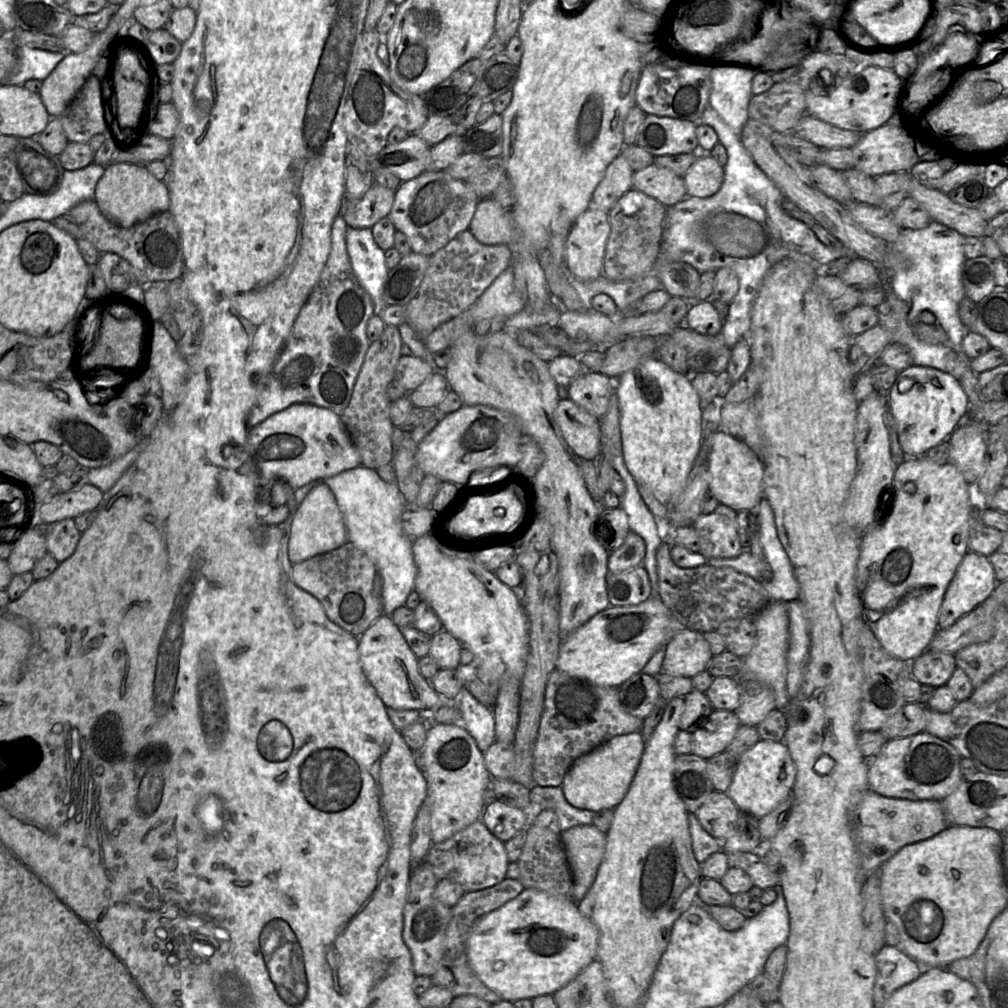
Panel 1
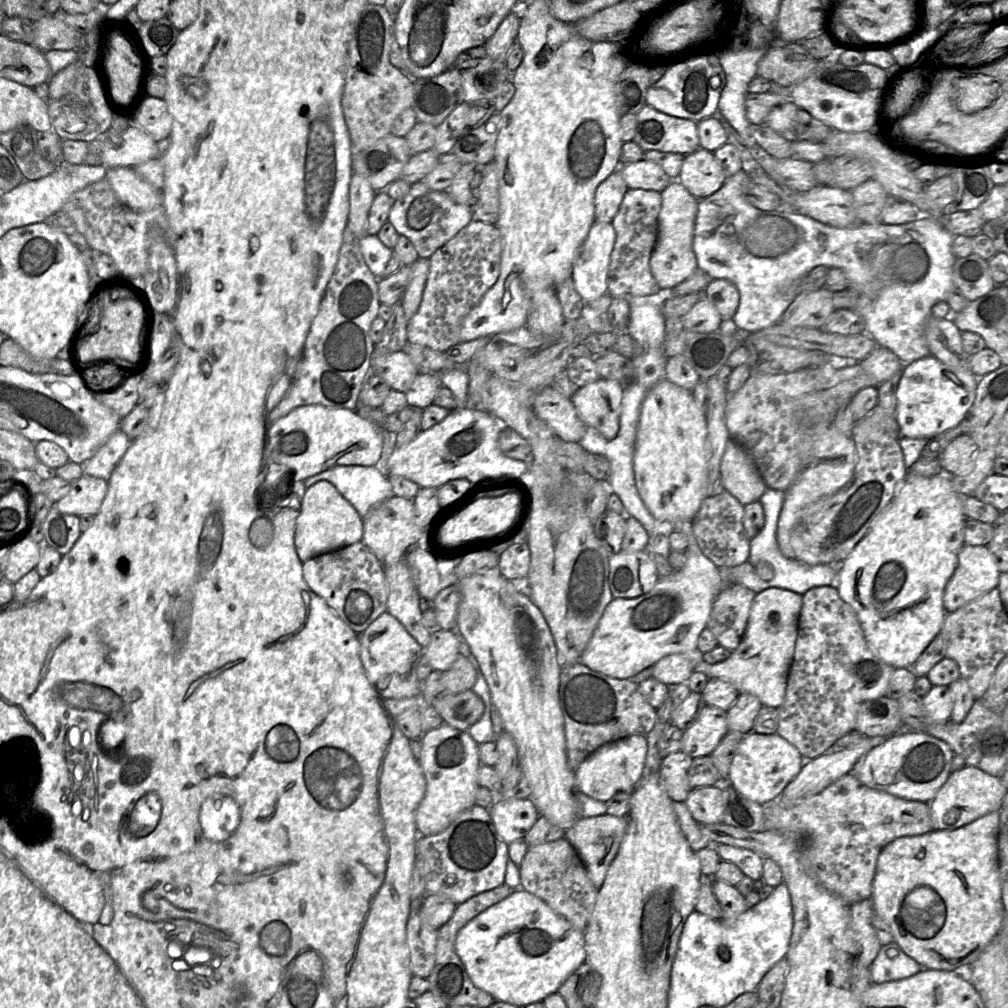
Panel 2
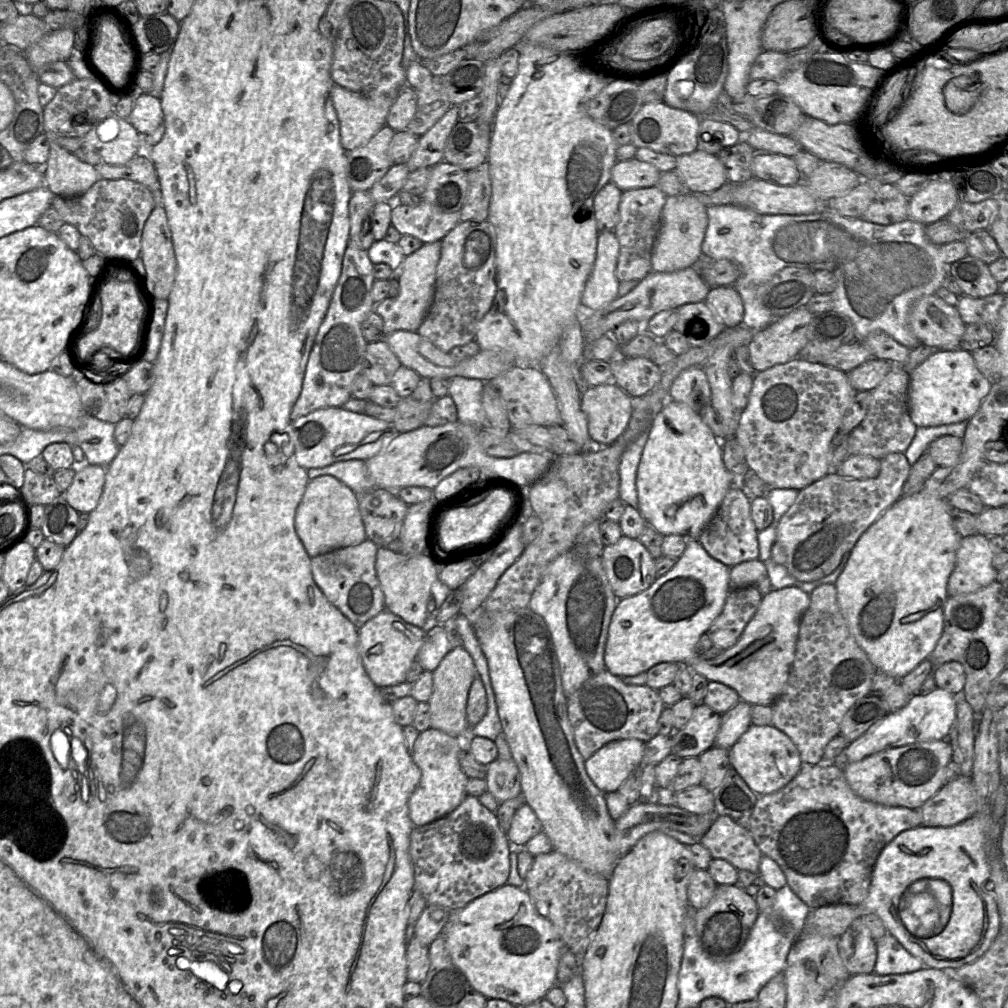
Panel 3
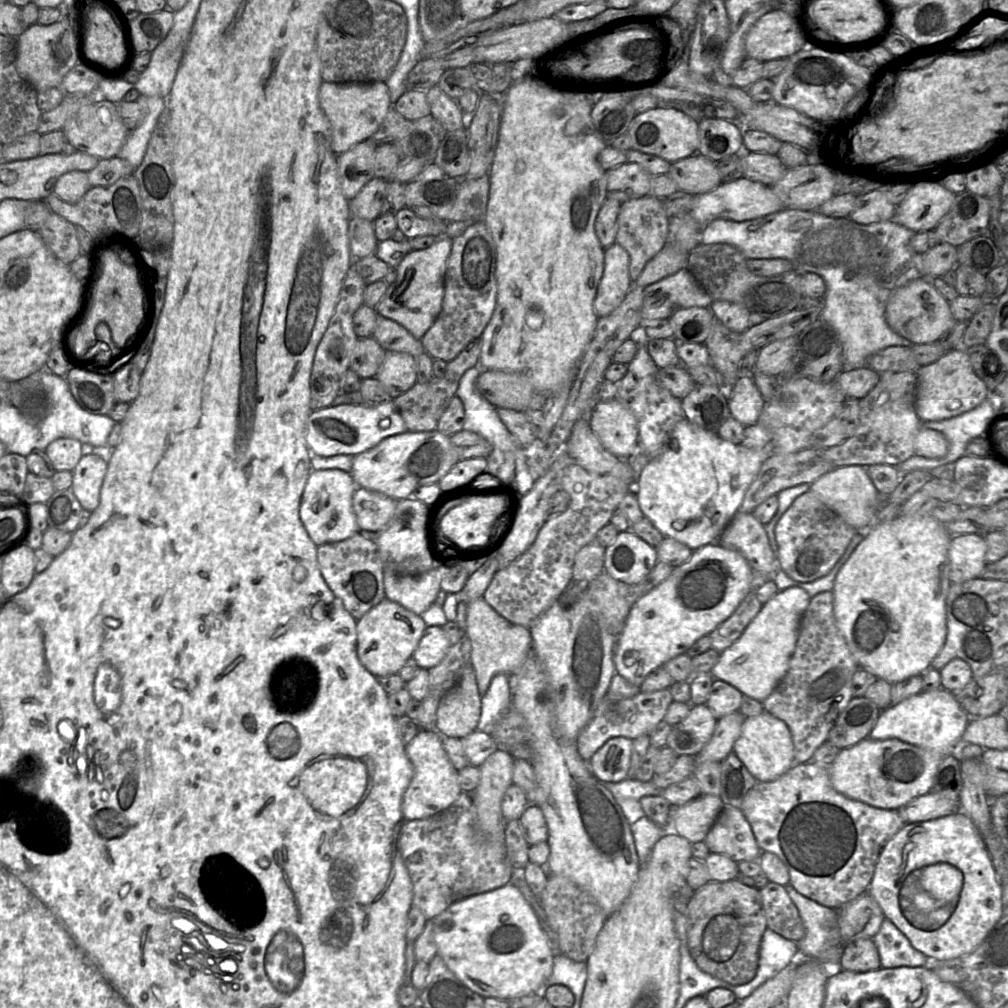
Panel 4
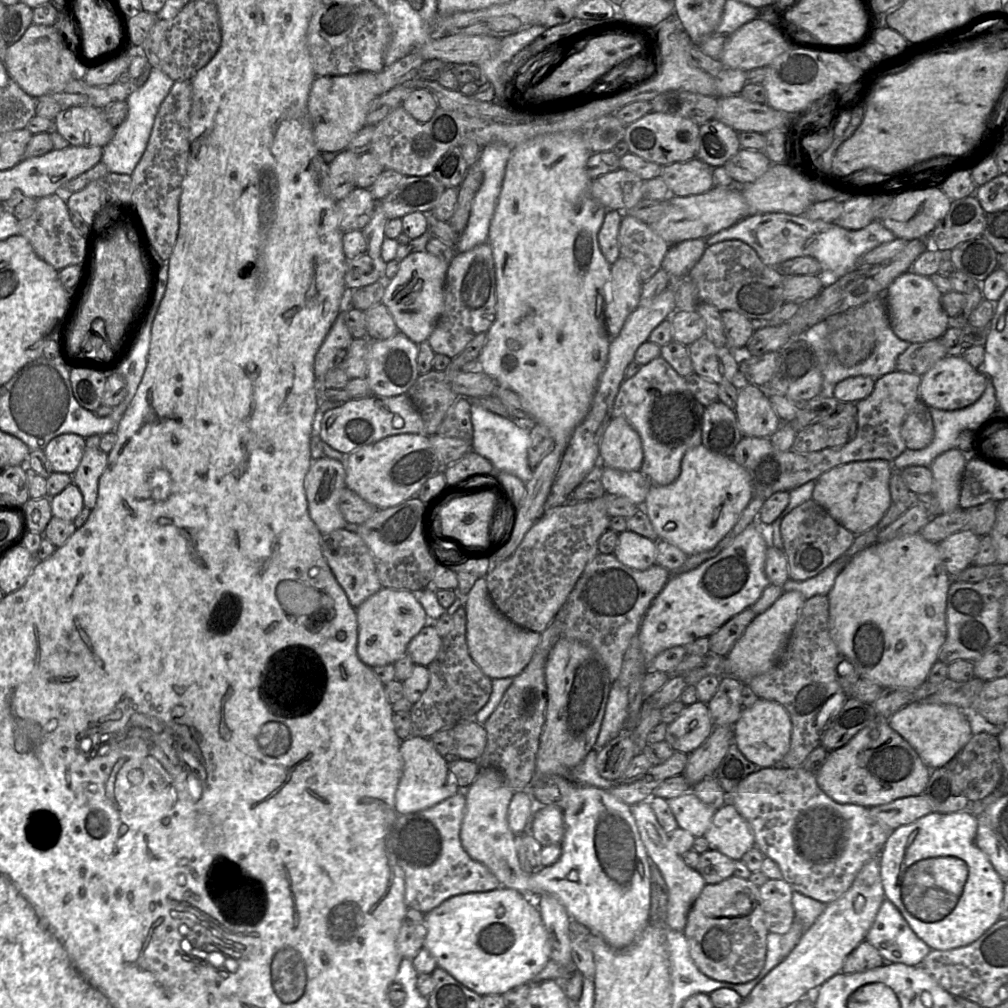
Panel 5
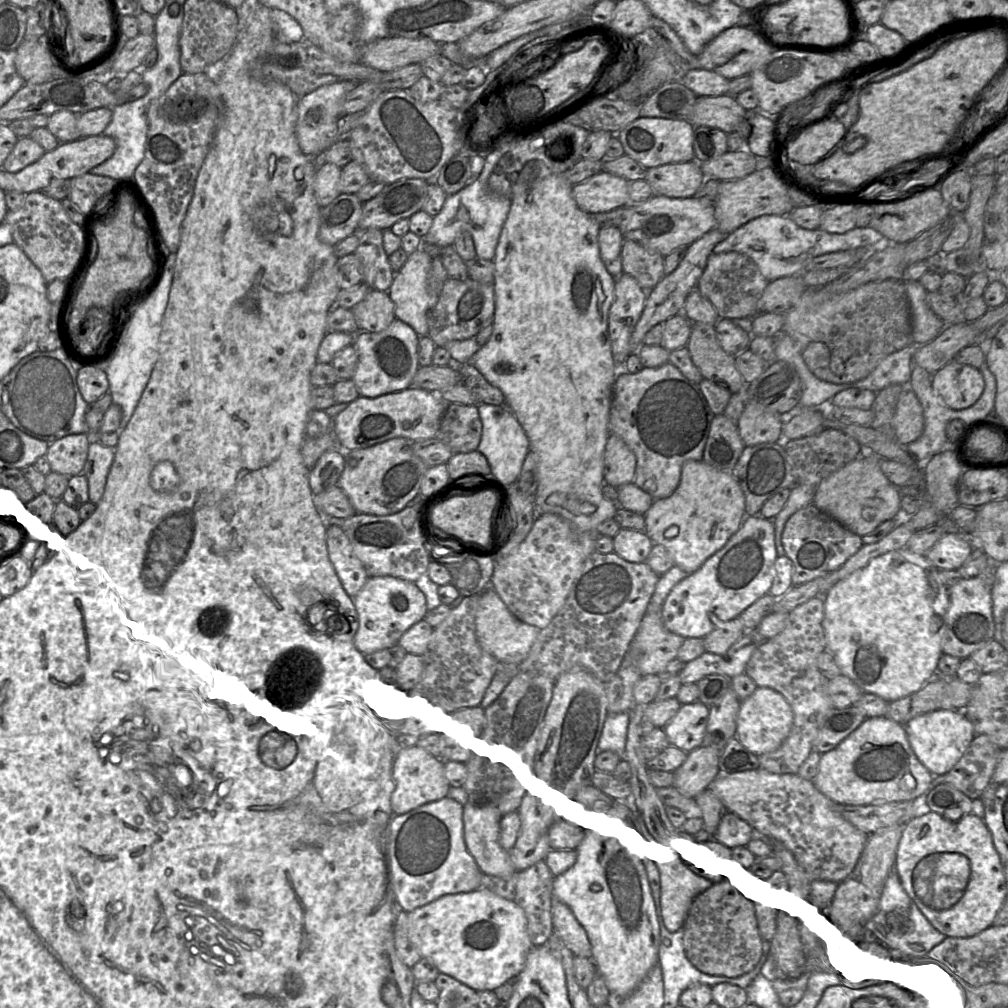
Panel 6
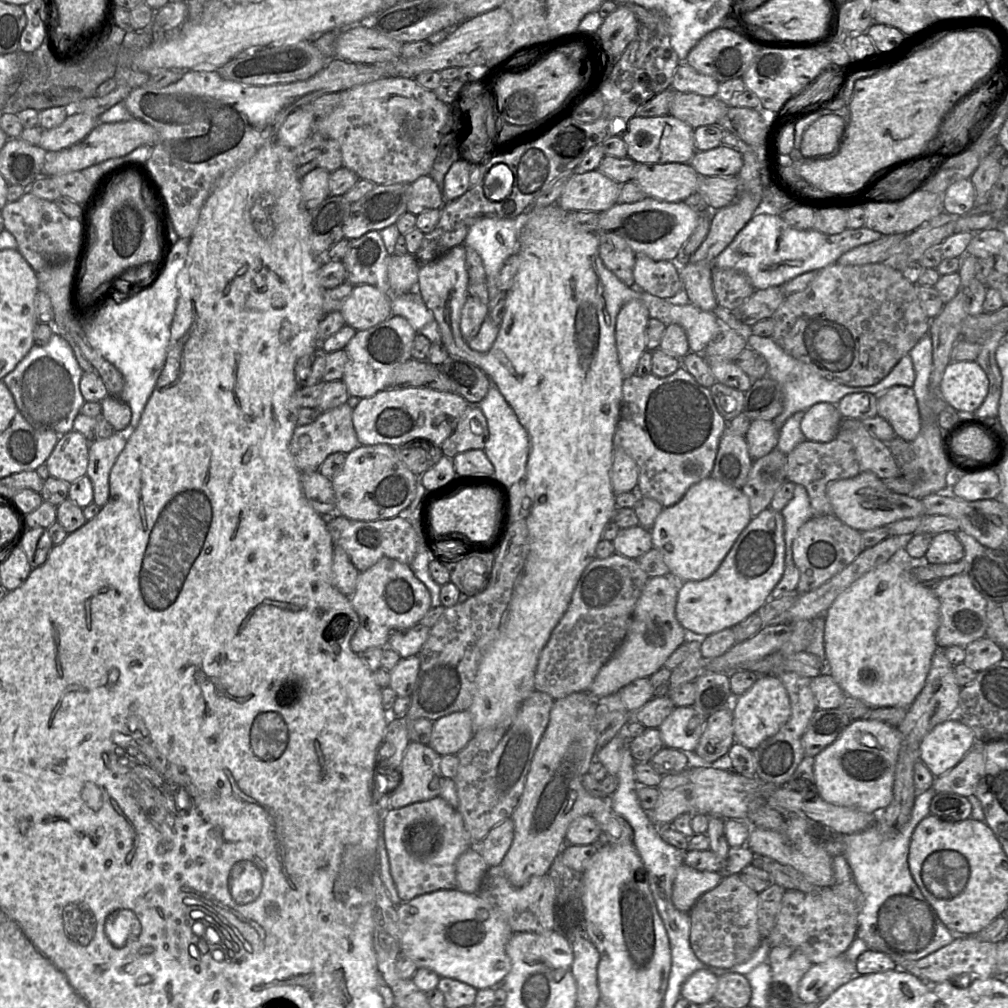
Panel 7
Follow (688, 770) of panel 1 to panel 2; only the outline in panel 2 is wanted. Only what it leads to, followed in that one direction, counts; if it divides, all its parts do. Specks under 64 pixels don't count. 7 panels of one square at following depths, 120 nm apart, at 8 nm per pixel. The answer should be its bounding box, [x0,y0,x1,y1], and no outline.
[659,750,693,802]

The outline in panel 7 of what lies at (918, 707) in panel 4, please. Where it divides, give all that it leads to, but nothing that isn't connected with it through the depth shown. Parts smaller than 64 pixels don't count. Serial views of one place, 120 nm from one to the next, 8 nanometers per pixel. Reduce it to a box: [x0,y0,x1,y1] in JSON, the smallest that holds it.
[920,718,977,778]

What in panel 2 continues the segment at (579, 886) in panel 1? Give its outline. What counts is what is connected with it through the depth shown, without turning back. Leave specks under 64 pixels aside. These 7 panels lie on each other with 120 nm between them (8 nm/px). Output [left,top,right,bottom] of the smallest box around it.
[564,815,627,888]

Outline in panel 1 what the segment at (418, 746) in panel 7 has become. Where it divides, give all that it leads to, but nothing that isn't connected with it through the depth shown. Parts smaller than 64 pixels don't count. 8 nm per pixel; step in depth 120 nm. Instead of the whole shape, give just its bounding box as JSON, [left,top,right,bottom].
[422,724,491,844]

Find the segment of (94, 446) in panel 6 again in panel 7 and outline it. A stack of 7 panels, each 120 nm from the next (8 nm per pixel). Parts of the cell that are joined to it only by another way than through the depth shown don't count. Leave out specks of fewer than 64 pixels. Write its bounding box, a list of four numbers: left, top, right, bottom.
[86,432,126,508]

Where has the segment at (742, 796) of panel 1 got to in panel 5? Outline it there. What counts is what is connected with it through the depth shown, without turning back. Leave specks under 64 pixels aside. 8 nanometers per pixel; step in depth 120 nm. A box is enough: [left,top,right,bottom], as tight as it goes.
[733,698,791,768]

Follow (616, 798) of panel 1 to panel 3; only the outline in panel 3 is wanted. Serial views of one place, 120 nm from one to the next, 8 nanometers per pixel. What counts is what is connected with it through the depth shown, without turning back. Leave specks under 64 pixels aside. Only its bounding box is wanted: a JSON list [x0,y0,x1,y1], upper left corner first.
[585,739,645,793]

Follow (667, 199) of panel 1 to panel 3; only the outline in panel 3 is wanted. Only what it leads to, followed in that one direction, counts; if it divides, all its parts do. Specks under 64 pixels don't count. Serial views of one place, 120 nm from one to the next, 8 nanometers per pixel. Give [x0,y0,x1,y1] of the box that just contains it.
[611,158,661,192]

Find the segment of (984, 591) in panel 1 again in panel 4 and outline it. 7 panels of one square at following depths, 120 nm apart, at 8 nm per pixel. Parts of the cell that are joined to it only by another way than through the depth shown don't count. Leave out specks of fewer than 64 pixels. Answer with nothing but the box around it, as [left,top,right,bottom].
[949,535,987,584]

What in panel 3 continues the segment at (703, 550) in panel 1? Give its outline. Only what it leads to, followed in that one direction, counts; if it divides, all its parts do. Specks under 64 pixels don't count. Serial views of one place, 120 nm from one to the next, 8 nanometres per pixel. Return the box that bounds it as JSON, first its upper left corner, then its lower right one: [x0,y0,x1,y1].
[698,486,759,567]

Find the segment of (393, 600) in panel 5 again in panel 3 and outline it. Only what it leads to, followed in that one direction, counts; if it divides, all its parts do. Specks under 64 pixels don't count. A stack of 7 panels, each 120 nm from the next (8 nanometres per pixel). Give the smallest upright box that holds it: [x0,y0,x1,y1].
[358,609,425,687]

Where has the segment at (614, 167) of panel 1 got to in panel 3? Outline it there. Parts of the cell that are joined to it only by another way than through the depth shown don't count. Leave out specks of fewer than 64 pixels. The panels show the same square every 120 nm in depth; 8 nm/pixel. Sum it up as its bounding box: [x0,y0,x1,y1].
[593,181,623,233]

